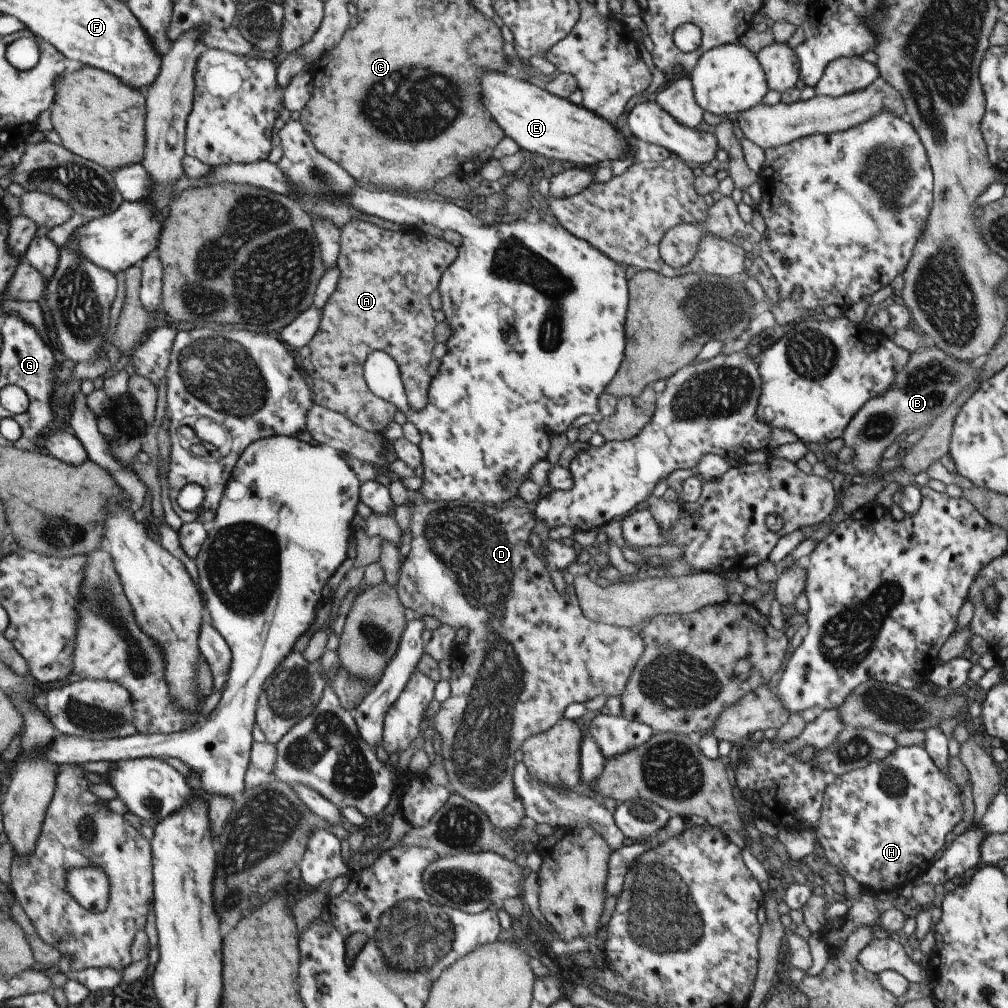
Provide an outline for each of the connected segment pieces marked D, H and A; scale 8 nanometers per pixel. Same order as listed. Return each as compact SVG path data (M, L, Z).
M392 473L386 474L389 477L389 490L392 501L395 507L411 506L410 514L412 520L410 529L412 531L412 548L410 553L404 558L404 562L400 565L399 580L397 583L396 592L404 609L410 608L414 610L417 616L432 616L442 624L452 626L454 630L459 628L468 628L468 640L464 640L464 644L454 647L452 653L452 676L449 679L452 693L447 700L441 703L440 710L434 718L436 730L442 738L442 757L443 764L446 770L446 775L450 784L445 784L450 792L458 792L460 796L464 796L466 800L470 800L472 804L476 804L484 810L484 814L488 816L488 820L492 822L492 826L498 831L517 829L521 825L527 823L527 818L523 813L522 800L516 796L512 776L516 767L514 755L516 751L522 747L524 740L530 738L532 734L546 732L548 728L552 728L563 715L566 708L574 703L586 703L597 696L604 695L606 697L620 697L628 678L632 674L632 668L636 666L636 662L640 660L642 652L644 652L644 642L640 633L636 633L632 628L624 628L624 626L613 626L600 622L600 620L589 620L584 616L576 597L567 594L560 594L552 582L549 574L549 569L544 566L542 560L534 554L534 550L530 545L530 534L534 531L537 522L532 512L526 508L513 508L504 506L504 508L496 506L487 506L482 502L470 501L451 501L451 502L430 502L424 500L424 496L419 491L408 490L402 481Z
M922 746L899 747L884 760L874 760L868 766L831 778L824 790L820 808L820 820L816 826L824 856L810 854L798 862L802 870L815 879L827 877L832 867L850 875L861 889L877 895L895 891L897 894L908 884L928 871L934 859L952 837L952 830L964 817L964 806L960 786L948 778L934 764Z
M361 221L348 222L340 229L340 256L337 262L340 278L336 290L321 311L320 328L308 344L311 351L309 359L314 366L314 374L309 381L311 399L315 404L346 416L352 424L368 432L384 435L386 428L394 421L397 408L370 392L363 372L368 354L383 351L398 364L411 409L425 408L433 378L429 372L429 364L434 358L433 350L437 344L434 330L438 324L430 306L430 294L438 289L441 277L456 260L457 252L442 237L436 238L420 229L396 232L374 222Z

